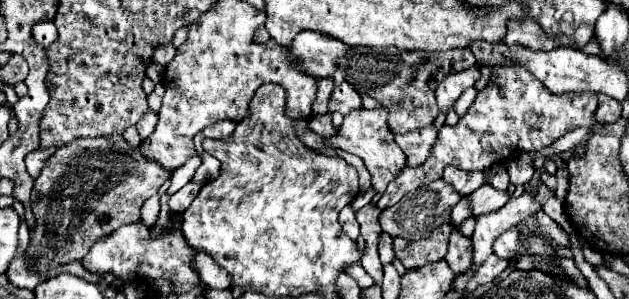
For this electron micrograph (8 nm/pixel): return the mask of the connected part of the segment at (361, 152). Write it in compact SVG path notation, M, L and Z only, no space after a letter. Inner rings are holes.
M374 108L374 110L354 110L344 116L344 124L340 126L340 134L334 140L328 140L332 146L342 148L350 154L356 154L364 160L366 168L372 174L372 188L382 194L402 168L406 168L408 158L404 158L404 152L394 142L394 132L388 126L388 110L386 108Z

